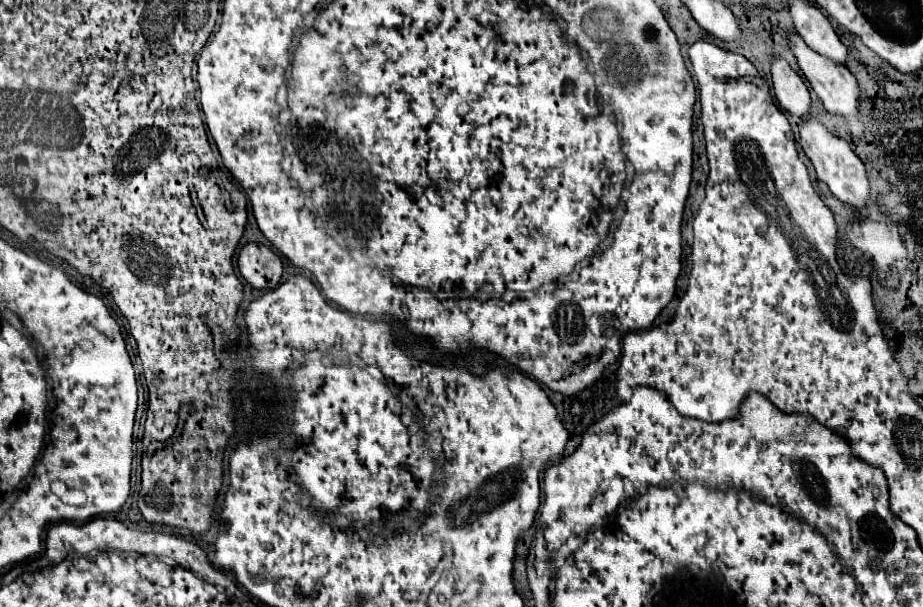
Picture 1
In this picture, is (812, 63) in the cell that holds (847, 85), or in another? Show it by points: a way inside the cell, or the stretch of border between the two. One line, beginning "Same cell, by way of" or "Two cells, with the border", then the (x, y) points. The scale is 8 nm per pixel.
Same cell, by way of (830, 75)

